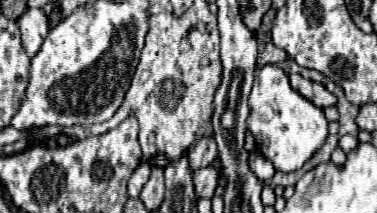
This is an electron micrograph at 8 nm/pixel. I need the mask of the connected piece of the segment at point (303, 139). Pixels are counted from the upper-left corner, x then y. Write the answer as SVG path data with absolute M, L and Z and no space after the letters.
M268 64L256 70L256 82L250 92L248 130L256 138L256 148L274 164L276 170L294 172L324 146L328 122L322 108L316 108L310 100L292 90L282 68Z

